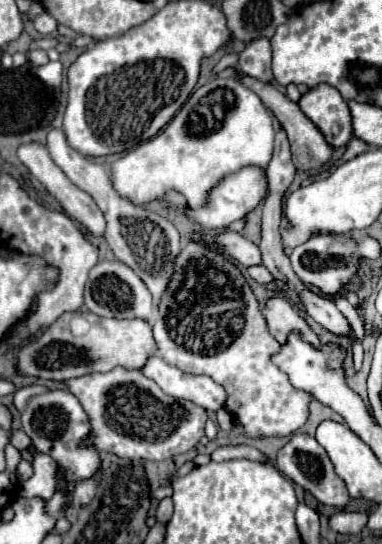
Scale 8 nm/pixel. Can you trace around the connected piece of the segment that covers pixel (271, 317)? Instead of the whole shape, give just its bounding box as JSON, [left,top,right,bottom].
[265,298,321,348]

